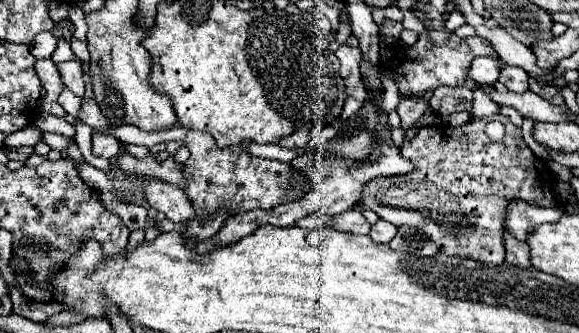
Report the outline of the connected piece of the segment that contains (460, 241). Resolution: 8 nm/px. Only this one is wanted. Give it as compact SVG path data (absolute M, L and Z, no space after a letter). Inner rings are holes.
M505 115L483 117L477 121L469 121L461 127L445 125L441 129L441 137L439 137L439 125L423 127L415 133L413 139L405 139L403 155L415 163L415 171L403 177L381 177L371 181L365 189L365 201L361 203L361 209L371 209L381 219L397 227L413 225L421 229L447 255L471 257L487 265L499 265L505 259L505 249L503 249L505 217L503 215L509 207L509 199L523 199L539 207L557 205L553 195L555 181L551 173L547 171L545 163L539 157L535 157L533 151L525 145L521 131ZM489 121L501 121L505 125L505 137L501 141L491 141L489 135L485 133L485 125Z

